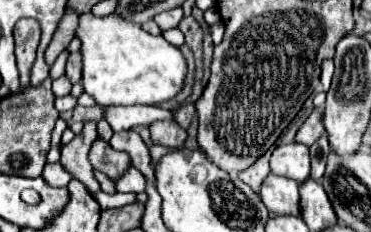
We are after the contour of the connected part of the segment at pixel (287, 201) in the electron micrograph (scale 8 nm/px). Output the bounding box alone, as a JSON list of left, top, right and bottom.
[259,173,301,215]

